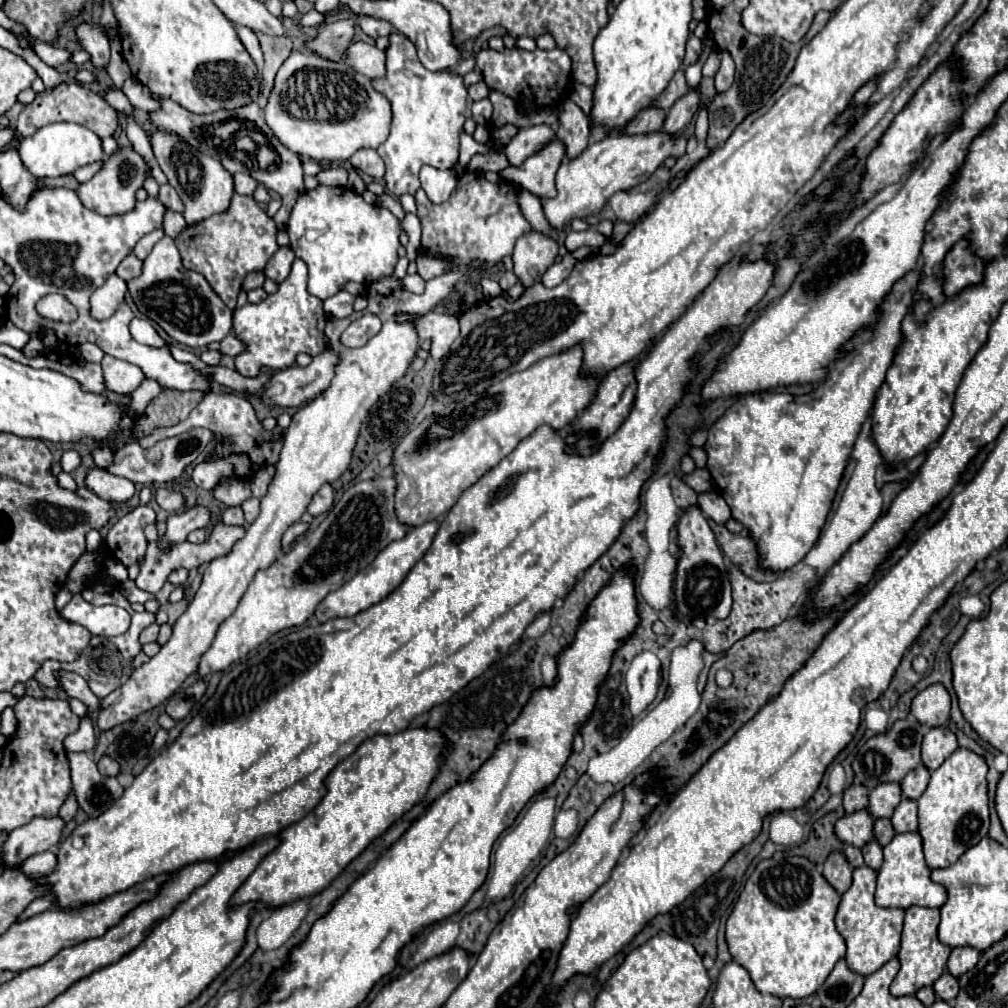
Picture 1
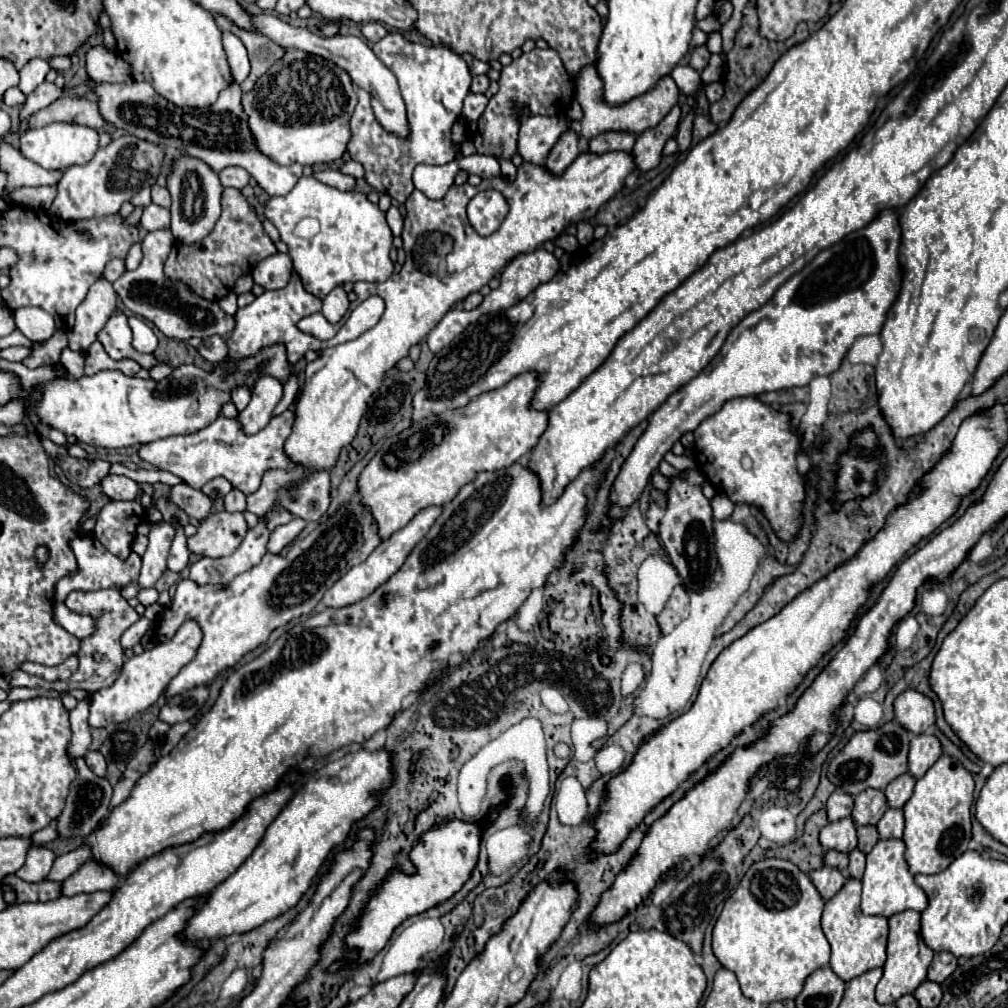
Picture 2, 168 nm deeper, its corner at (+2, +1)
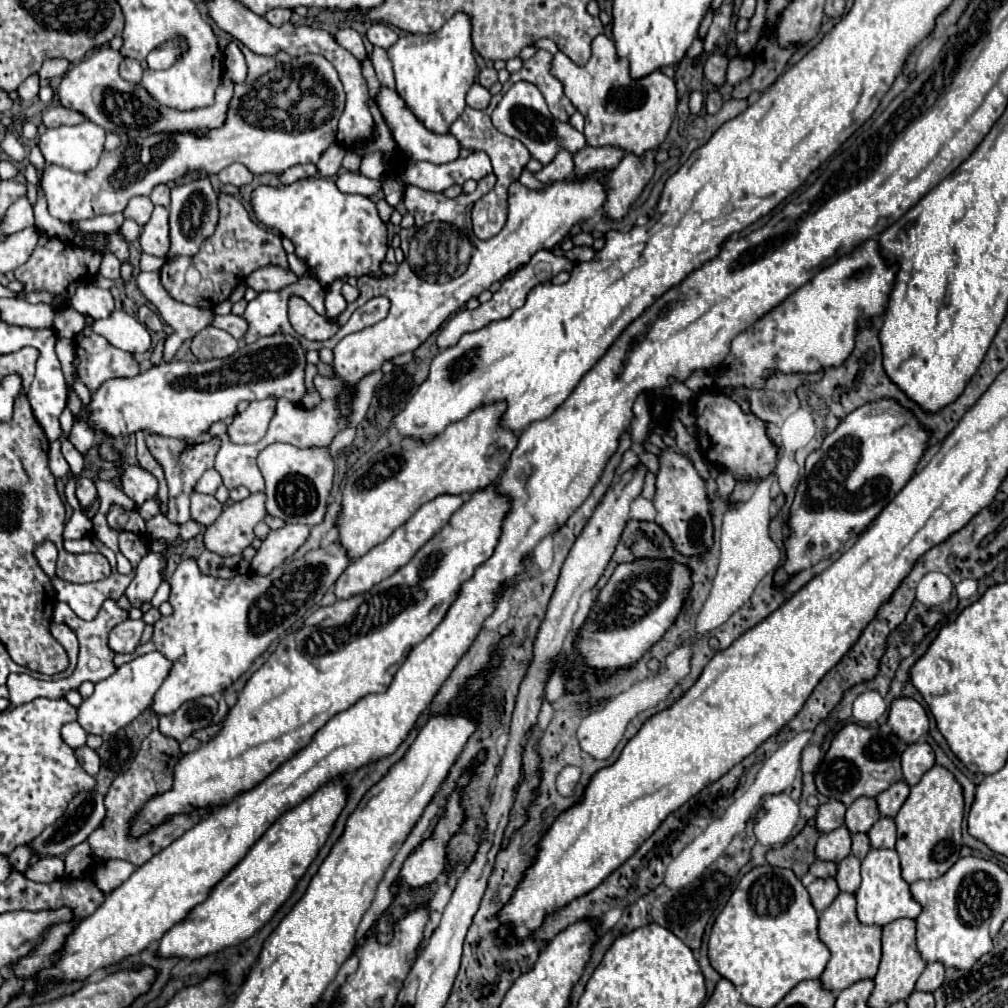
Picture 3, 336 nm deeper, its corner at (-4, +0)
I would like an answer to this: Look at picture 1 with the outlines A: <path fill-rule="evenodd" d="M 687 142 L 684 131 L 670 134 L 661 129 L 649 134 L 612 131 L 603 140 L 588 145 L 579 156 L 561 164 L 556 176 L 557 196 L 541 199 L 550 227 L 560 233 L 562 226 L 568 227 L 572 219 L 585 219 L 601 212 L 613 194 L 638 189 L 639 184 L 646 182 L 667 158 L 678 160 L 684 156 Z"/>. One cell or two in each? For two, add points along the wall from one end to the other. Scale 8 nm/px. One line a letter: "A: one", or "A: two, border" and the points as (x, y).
A: one

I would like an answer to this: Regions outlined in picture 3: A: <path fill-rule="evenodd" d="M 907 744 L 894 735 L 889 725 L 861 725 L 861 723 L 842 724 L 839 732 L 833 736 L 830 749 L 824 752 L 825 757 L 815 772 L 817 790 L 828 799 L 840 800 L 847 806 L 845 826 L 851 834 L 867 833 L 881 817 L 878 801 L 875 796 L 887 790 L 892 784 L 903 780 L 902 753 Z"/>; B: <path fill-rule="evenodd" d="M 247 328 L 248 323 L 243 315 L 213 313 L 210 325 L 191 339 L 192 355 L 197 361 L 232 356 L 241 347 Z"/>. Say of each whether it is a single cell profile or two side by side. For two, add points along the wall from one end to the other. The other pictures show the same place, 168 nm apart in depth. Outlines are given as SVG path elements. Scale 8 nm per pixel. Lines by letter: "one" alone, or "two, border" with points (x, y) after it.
A: two, border (874, 797), (861, 795), (847, 806)
B: two, border (209, 325), (224, 329), (241, 342)

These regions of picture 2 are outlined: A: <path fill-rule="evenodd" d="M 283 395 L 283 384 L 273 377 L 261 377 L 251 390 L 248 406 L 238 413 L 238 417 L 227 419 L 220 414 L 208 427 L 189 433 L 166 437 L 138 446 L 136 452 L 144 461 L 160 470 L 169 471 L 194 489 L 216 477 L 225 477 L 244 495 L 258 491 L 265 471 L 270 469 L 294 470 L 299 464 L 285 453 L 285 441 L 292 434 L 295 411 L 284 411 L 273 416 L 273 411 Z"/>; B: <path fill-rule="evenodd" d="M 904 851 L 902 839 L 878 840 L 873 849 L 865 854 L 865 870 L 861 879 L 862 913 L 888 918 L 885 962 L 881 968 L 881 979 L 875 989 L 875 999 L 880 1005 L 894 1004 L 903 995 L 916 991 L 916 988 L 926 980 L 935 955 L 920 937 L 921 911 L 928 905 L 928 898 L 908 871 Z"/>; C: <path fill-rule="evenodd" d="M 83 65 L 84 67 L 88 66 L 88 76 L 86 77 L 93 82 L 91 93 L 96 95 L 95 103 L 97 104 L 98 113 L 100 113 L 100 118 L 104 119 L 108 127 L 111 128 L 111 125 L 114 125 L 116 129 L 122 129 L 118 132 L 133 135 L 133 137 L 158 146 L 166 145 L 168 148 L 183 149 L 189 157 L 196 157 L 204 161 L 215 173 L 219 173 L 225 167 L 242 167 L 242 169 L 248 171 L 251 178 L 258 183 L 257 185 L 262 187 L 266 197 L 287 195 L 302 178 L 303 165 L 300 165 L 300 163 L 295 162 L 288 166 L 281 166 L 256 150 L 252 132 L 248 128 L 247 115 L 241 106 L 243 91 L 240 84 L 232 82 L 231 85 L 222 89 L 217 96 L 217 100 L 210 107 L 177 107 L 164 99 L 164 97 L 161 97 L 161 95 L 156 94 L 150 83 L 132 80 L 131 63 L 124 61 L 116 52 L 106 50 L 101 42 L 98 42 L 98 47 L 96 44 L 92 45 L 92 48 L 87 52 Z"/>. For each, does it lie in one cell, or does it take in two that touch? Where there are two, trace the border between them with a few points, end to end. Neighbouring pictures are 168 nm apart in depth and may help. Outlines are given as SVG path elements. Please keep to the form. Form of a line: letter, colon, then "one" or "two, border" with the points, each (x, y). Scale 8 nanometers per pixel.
A: two, border (273, 416), (260, 430), (249, 435), (240, 429), (237, 419)
B: two, border (920, 912), (906, 909), (896, 912), (888, 918)
C: two, border (130, 78), (122, 82), (98, 81), (94, 79), (92, 81)

